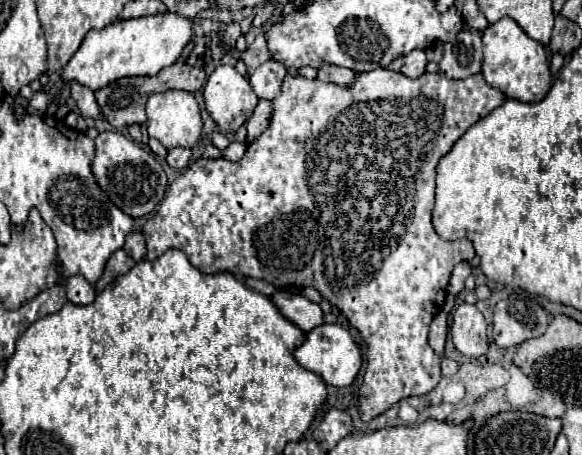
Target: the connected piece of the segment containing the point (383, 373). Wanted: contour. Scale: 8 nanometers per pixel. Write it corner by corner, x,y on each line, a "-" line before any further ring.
378,67
368,73
356,73
352,85
324,83
320,79
306,79
302,75
294,75
294,77
286,75
280,95
272,101
272,117
270,117
268,129
248,145
246,155
240,161
230,163
222,157
220,159
200,157
194,161
194,165
190,165
180,177
176,177
170,183
166,197
160,203
160,209
142,227
142,235
148,247
146,259
154,261
164,251
176,247
176,249
182,249
190,257
190,263
204,273
230,271
234,275
270,281
276,287
292,285
292,287
302,289
310,285
318,289
324,299
328,299
348,317
350,325
360,331
362,339
368,345
368,365
364,373
364,383
358,393
360,393
360,417
362,421
370,421
376,415
390,409
392,405
396,405
400,399
406,399
412,395
426,395
442,379
440,357
428,345
428,327
430,327
430,321
434,319
434,311
438,313
442,309
442,303
446,299
446,285
450,281
454,265
466,259
474,259
474,247
468,239
442,241
436,235
432,221
430,221
432,205
434,205
434,177
436,177
434,167
438,159
450,151
454,141
458,141
460,135
468,127
472,127
478,119
486,117
492,109
496,109
504,101
506,101
504,93
488,85
482,73
472,75
468,79
446,79
442,73
424,73
418,79
408,79
402,73

